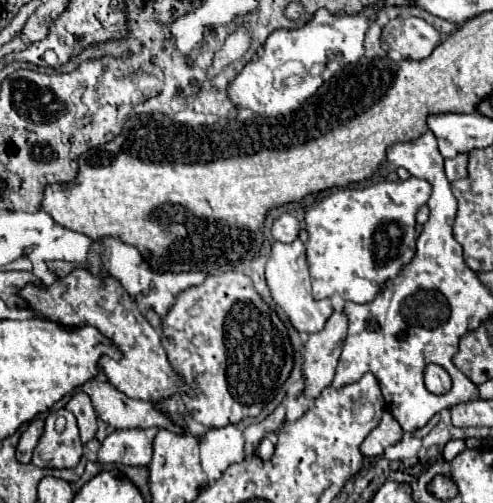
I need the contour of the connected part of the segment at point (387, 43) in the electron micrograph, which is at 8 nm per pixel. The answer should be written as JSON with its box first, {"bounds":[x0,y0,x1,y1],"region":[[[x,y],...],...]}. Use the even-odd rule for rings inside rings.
{"bounds":[382,17,440,59],"region":[[[396,17],[382,29],[382,49],[400,51],[408,59],[426,59],[438,43],[440,33],[418,17]]]}

